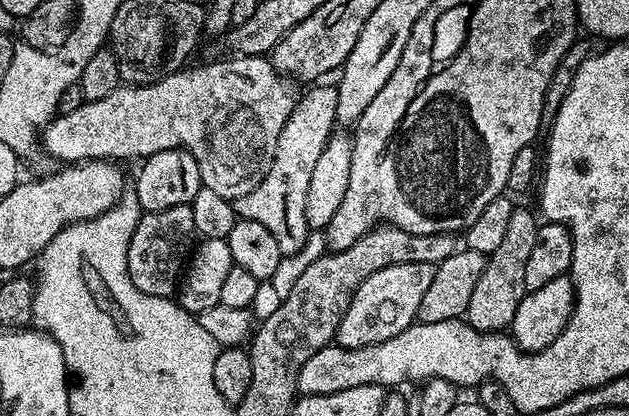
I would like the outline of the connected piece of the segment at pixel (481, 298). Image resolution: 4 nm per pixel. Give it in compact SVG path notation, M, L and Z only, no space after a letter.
M516 206L513 215L509 217L509 226L505 238L501 241L501 246L497 246L497 250L493 250L487 257L485 270L481 270L481 278L469 298L465 317L467 323L477 330L485 333L503 332L510 329L513 314L517 314L517 306L521 306L521 298L527 296L525 266L529 263L531 251L537 242L537 230L540 226L536 213L532 212L522 206Z

